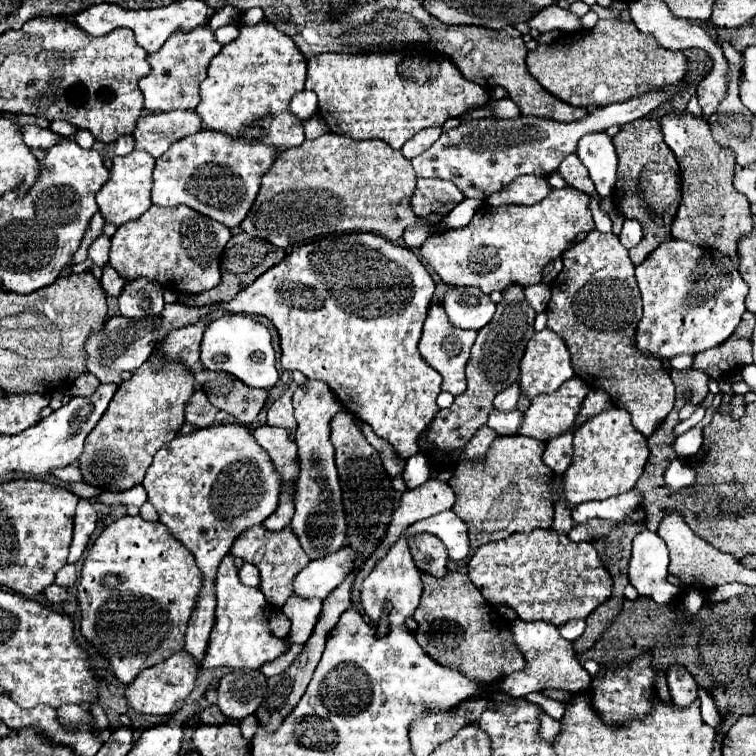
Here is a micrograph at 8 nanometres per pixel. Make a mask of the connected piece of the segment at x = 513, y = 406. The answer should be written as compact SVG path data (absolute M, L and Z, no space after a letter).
M509 386L507 390L499 392L499 394L495 396L495 400L493 400L495 410L503 410L503 412L507 412L507 410L517 410L517 398L519 398L519 394L521 394L521 390L519 390L517 386Z

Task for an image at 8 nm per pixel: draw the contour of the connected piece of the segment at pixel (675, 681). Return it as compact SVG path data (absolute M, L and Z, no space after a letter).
M669 668L667 684L669 684L669 692L675 706L685 708L695 700L699 700L697 682L693 680L693 676L689 676L689 672L685 672L685 668Z

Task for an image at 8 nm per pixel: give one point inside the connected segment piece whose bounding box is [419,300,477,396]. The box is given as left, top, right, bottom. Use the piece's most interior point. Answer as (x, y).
(445, 347)

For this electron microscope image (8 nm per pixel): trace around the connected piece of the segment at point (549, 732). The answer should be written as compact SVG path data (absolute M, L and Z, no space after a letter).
M541 712L541 714L539 714L539 722L541 722L541 728L539 728L541 740L553 744L553 742L557 740L559 732L561 732L561 720L555 720L555 718L551 718L549 714Z

